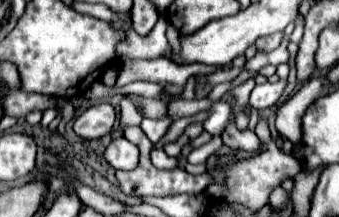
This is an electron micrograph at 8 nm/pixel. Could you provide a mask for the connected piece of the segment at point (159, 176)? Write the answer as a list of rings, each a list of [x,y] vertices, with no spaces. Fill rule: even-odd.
[[[128,126],[124,128],[124,138],[128,138],[130,142],[134,142],[140,150],[140,162],[134,170],[118,170],[116,178],[120,182],[120,190],[124,194],[134,194],[134,196],[174,196],[174,194],[200,194],[206,190],[206,186],[212,182],[212,176],[200,174],[200,176],[192,176],[182,168],[172,168],[172,170],[158,170],[152,166],[150,162],[150,140],[146,138],[146,134],[142,134],[140,126]]]

